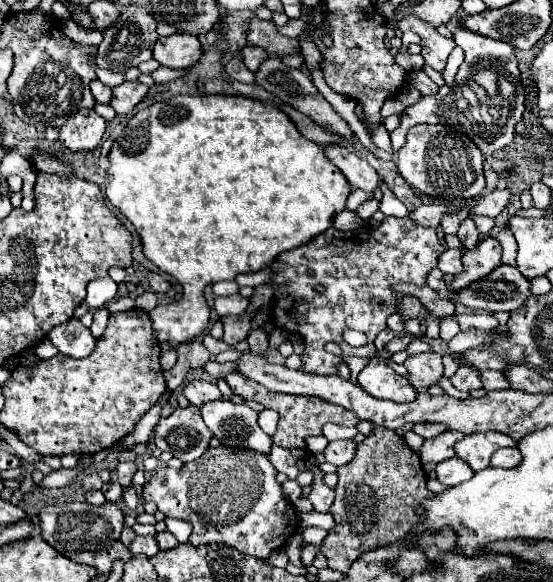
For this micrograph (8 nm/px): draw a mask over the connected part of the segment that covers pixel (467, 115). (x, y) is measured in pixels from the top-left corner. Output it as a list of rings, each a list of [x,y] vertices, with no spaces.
[[[460,28],[454,34],[456,44],[464,50],[464,64],[458,68],[454,88],[440,88],[436,96],[422,96],[416,104],[408,106],[402,114],[400,126],[390,134],[394,150],[400,150],[406,140],[406,130],[416,124],[448,124],[470,136],[484,156],[504,148],[514,138],[514,126],[522,120],[524,112],[524,86],[520,82],[518,60],[512,44],[474,34]]]

